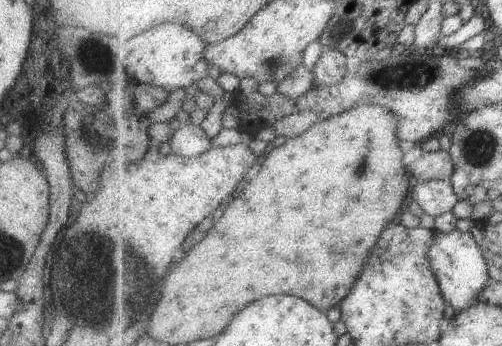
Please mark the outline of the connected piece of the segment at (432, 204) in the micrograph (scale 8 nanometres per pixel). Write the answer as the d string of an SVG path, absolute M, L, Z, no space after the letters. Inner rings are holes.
M450 180L414 181L410 192L411 199L433 218L452 211L460 200Z

